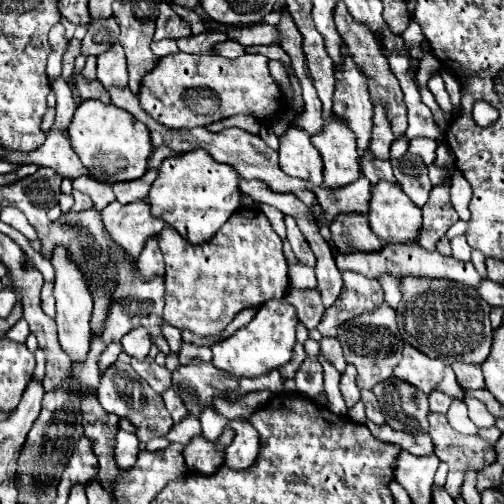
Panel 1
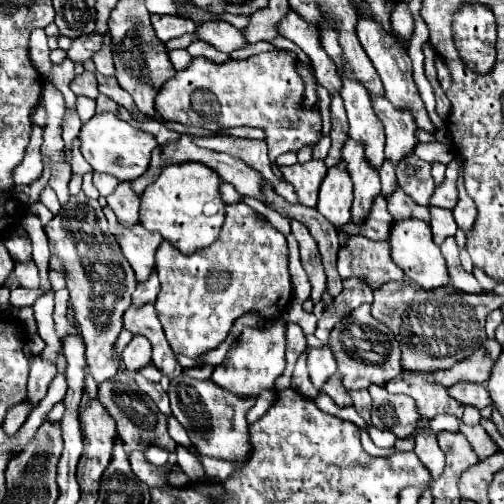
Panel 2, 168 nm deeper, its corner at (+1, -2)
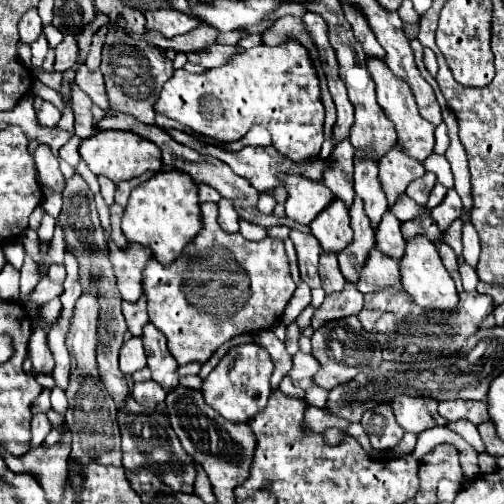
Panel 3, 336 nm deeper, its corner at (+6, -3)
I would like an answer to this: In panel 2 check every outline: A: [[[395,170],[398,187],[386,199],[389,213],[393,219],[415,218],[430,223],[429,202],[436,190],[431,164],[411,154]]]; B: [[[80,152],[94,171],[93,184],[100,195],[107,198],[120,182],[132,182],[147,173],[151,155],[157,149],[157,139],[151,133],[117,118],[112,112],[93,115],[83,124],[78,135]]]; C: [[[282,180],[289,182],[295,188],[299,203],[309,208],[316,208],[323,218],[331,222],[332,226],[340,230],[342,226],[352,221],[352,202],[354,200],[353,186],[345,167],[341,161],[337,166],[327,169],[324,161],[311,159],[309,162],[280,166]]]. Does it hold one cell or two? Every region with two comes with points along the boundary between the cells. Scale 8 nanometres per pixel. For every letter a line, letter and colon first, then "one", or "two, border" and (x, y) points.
A: two, border (398, 187), (416, 203), (428, 205)
B: two, border (94, 172), (104, 172), (116, 177), (120, 181)
C: two, border (328, 169), (318, 189), (316, 207)

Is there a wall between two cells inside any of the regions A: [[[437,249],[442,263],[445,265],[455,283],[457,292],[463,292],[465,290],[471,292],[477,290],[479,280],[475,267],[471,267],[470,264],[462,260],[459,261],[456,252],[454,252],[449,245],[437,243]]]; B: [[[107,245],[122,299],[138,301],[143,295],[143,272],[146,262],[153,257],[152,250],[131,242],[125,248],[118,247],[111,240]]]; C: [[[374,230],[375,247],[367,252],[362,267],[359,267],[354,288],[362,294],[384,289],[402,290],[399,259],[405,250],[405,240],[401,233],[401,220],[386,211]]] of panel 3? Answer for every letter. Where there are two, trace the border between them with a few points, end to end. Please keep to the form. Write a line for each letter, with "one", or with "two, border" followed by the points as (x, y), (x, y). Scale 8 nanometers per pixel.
A: two, border (459, 261), (458, 273), (462, 286), (465, 289)
B: one
C: two, border (375, 247), (387, 254), (398, 260)

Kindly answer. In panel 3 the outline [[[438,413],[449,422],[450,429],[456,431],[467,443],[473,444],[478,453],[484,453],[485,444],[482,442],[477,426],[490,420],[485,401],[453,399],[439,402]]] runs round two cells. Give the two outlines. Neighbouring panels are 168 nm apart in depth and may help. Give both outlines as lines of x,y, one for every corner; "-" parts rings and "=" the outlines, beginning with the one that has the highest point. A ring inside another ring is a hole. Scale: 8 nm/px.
453,399
439,402
438,413
443,415
448,422
466,419
474,425
490,420
485,401
466,399
=
458,419
457,421
449,422
450,429
456,431
460,437
463,437
467,443
473,444
478,453
484,453
485,444
482,442
480,433
478,432
477,425
466,420

